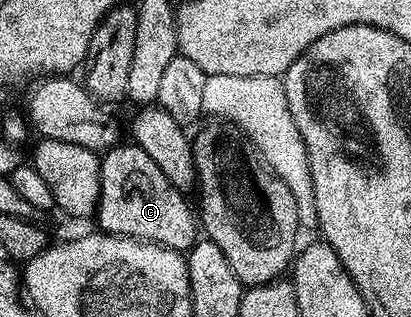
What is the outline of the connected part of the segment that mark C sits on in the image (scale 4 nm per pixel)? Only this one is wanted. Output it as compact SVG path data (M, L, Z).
M117 145L103 152L100 161L100 206L96 209L95 222L100 222L99 230L109 235L127 235L145 243L160 243L175 251L186 253L196 244L198 238L198 219L188 208L185 192L179 191L172 182L146 157L141 147Z

